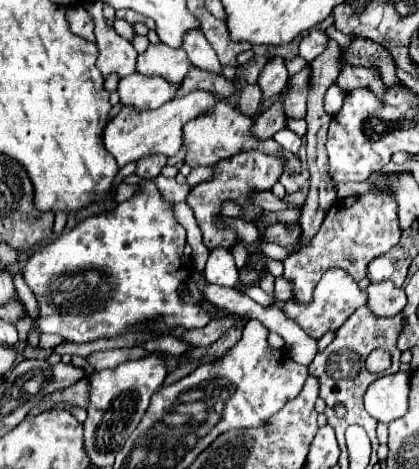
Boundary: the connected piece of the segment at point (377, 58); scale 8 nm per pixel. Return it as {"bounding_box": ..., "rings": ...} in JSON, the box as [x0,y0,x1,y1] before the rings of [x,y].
{"bounding_box":[343,37,399,85],"rings":[[[353,37],[353,43],[343,53],[343,63],[351,63],[351,65],[359,65],[359,67],[377,65],[381,71],[381,81],[385,85],[393,85],[399,81],[395,77],[393,57],[375,41],[365,41],[363,37]]]}

